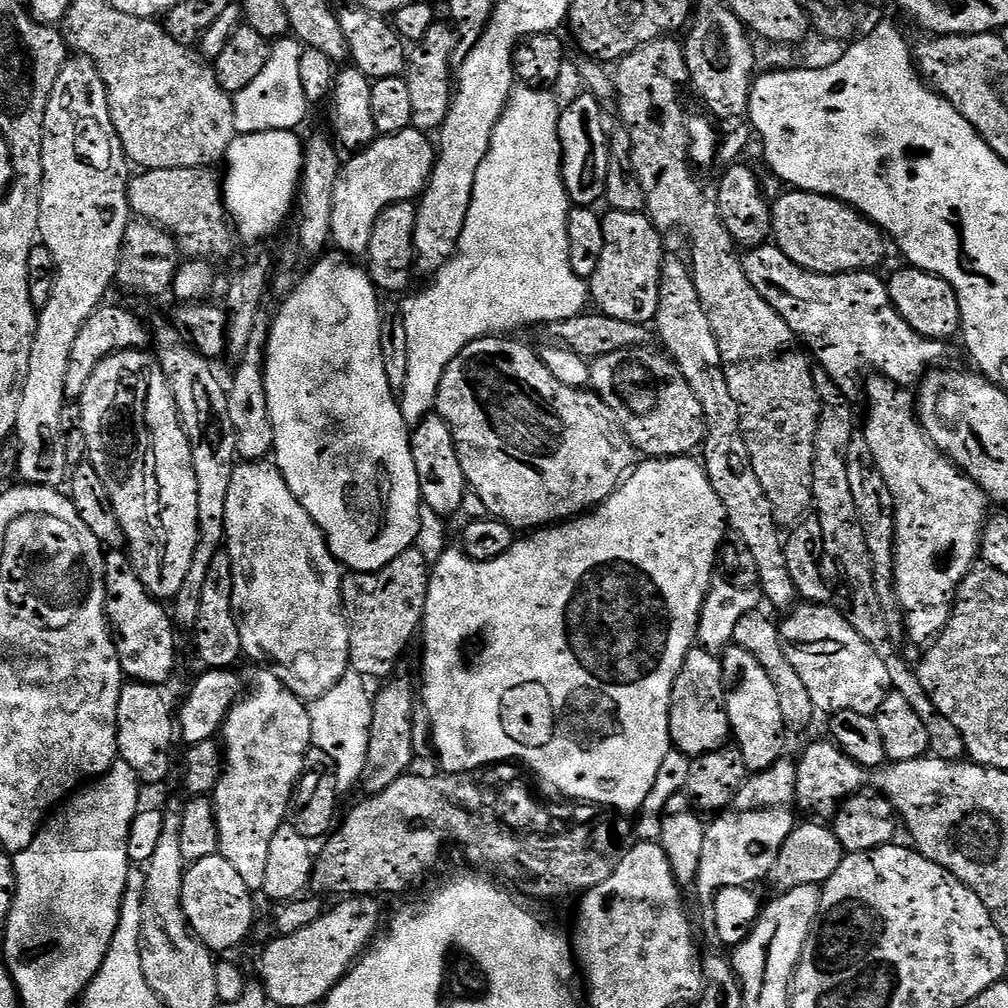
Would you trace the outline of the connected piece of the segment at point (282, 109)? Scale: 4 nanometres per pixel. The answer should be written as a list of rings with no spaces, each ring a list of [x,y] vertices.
[[[281,37],[273,45],[266,68],[262,70],[254,82],[240,92],[235,93],[234,124],[237,135],[260,133],[266,130],[286,129],[295,131],[305,120],[310,111],[306,94],[303,93],[302,78],[299,77],[299,59],[303,45],[295,37]]]

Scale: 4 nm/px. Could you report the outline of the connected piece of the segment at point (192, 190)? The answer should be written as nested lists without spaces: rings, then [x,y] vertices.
[[[187,168],[186,170],[154,170],[141,171],[140,176],[133,175],[128,181],[128,207],[136,212],[141,221],[159,226],[176,240],[179,251],[185,257],[197,260],[217,262],[228,256],[238,245],[238,236],[228,215],[224,203],[224,189],[221,177],[215,176],[212,168]]]

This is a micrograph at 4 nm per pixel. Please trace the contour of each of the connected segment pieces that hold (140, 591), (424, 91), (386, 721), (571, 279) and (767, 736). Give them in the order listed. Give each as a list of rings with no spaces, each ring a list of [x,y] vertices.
[[[109,551],[104,561],[108,575],[106,578],[106,614],[108,626],[114,633],[120,669],[129,681],[164,686],[176,668],[176,635],[178,632],[173,625],[169,609],[159,599],[152,596],[150,590],[143,584],[127,551]]]
[[[437,22],[426,30],[426,38],[415,41],[413,50],[410,52],[410,63],[406,68],[406,79],[410,86],[410,103],[413,106],[412,127],[425,134],[435,133],[442,126],[442,122],[448,117],[448,111],[452,105],[452,93],[454,91],[454,60],[452,55],[458,52],[458,37],[448,22]]]
[[[397,675],[393,677],[378,694],[373,697],[373,724],[370,732],[369,753],[366,754],[366,766],[364,777],[362,779],[362,788],[364,786],[365,793],[375,794],[384,792],[390,786],[394,786],[394,782],[398,782],[398,778],[402,778],[409,771],[408,768],[412,764],[412,759],[416,756],[416,708],[418,712],[418,704],[414,702],[414,686],[411,680],[406,676]]]
[[[520,86],[513,91],[511,100],[508,101],[508,109],[502,114],[498,126],[494,126],[494,138],[490,138],[490,150],[486,158],[482,158],[482,166],[478,166],[478,178],[474,178],[474,198],[470,202],[470,214],[466,214],[466,226],[462,226],[462,238],[456,247],[456,255],[448,260],[431,277],[432,285],[425,292],[416,292],[413,296],[405,295],[404,302],[399,305],[405,316],[407,345],[407,377],[403,389],[398,392],[400,401],[400,413],[409,426],[422,423],[425,418],[433,415],[438,390],[450,362],[458,358],[458,354],[475,340],[481,340],[484,336],[493,334],[512,334],[515,328],[524,328],[527,324],[557,324],[566,318],[574,318],[585,311],[590,300],[589,285],[578,274],[574,274],[574,266],[570,266],[570,238],[568,237],[568,213],[570,201],[567,188],[563,182],[563,154],[559,142],[559,118],[561,105],[556,105],[556,100],[551,96],[551,91],[540,86]]]
[[[732,642],[722,652],[722,663],[724,666],[724,687],[728,693],[728,711],[732,722],[735,747],[739,748],[742,757],[745,758],[745,765],[748,767],[749,773],[765,772],[768,768],[775,766],[779,760],[785,759],[786,756],[784,747],[787,746],[788,740],[784,737],[784,732],[786,733],[784,701],[780,699],[770,674],[762,666],[762,662],[758,662],[758,658],[754,658],[754,654],[750,654],[750,650]]]

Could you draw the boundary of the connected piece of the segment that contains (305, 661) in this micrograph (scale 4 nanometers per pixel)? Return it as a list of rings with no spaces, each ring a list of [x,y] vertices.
[[[237,463],[226,494],[224,539],[234,565],[242,646],[269,656],[282,673],[286,687],[301,700],[311,702],[322,698],[350,668],[350,632],[342,595],[342,565],[328,548],[323,530],[288,489],[286,478],[275,463]]]

